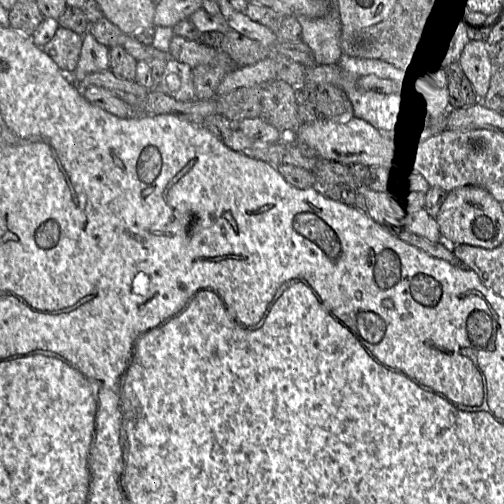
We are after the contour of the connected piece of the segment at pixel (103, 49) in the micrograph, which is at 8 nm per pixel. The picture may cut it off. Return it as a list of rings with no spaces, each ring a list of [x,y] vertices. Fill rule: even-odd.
[[[87,32],[83,36],[77,67],[69,76],[78,84],[88,74],[109,70],[109,66],[109,48],[99,43],[93,35]]]

